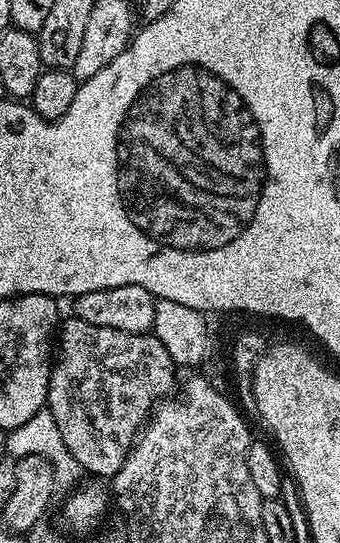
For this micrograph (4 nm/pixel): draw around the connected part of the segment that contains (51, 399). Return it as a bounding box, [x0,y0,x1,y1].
[46,316,176,480]

